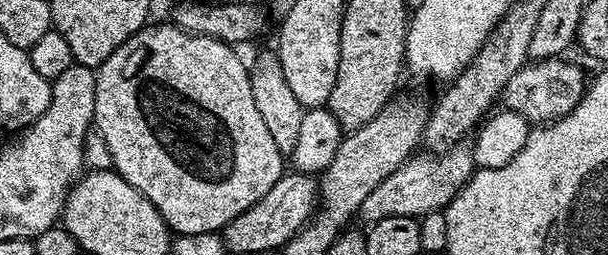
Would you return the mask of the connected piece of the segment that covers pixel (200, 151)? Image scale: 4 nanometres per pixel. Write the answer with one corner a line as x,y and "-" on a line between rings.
175,23
156,24
145,26
133,36
128,36
106,62
102,62
96,72
96,89
94,90
94,128
100,131
104,144
108,147
108,156
112,159
111,167
122,179
130,182
134,190
138,190
152,205
162,214
162,218
168,224
173,233
182,236
194,234
206,234
207,232
220,232
238,214
250,210
258,198
270,194
270,186
278,182
278,178
286,171
286,157
278,150
274,143
274,137
266,122
262,122
262,114
258,114
258,106
254,103
252,93
252,77
250,68
244,65
244,60
239,56
237,49
230,44
224,44
221,40
215,40
209,36
195,36
192,32
186,32
176,27

